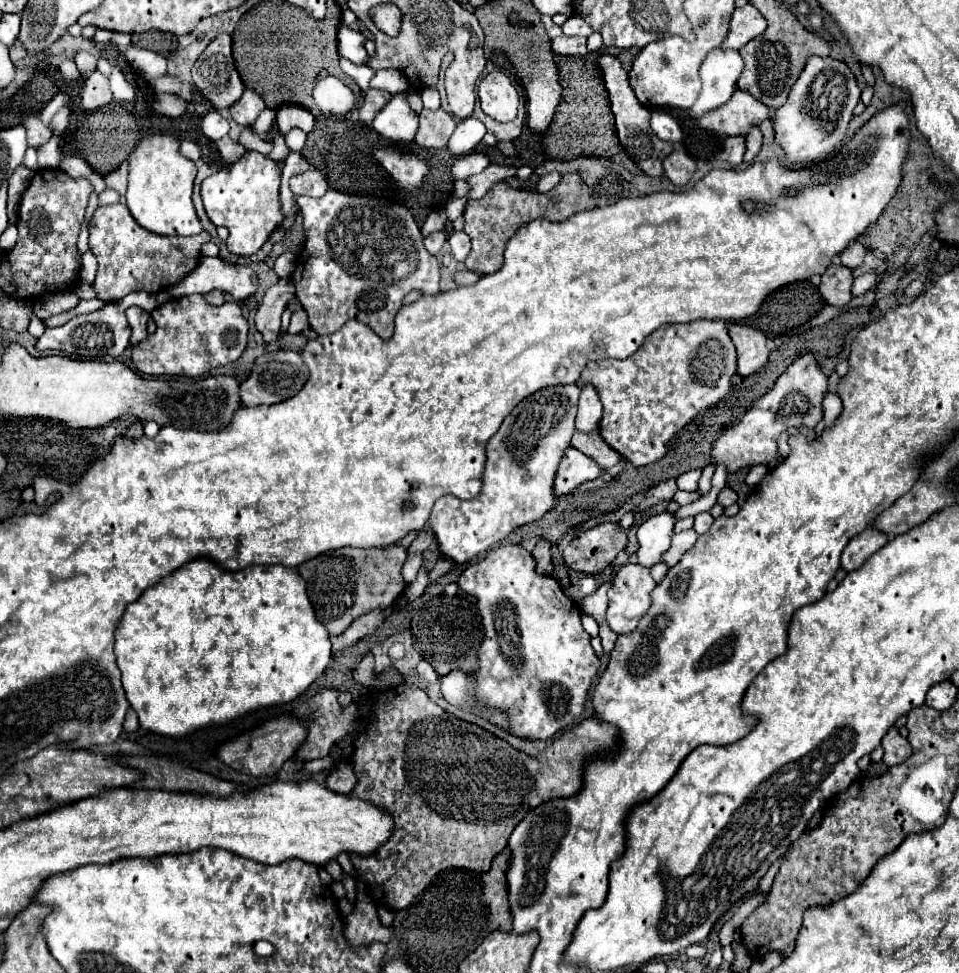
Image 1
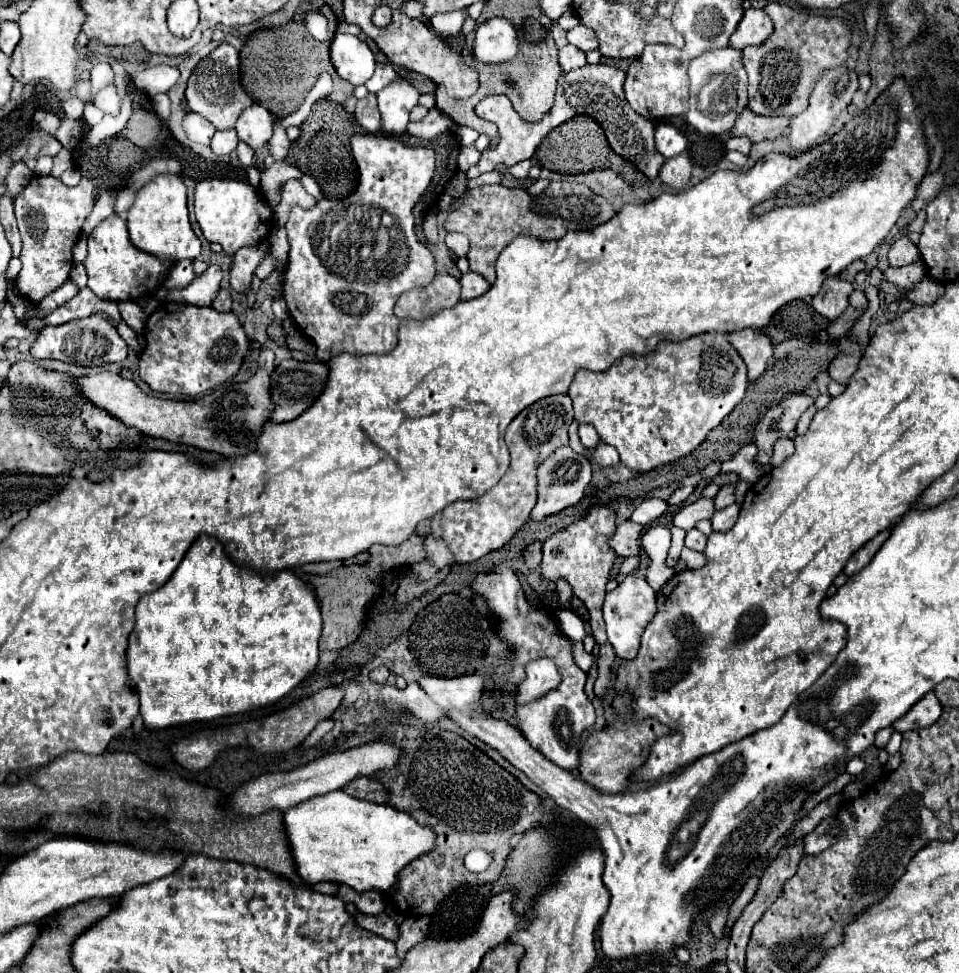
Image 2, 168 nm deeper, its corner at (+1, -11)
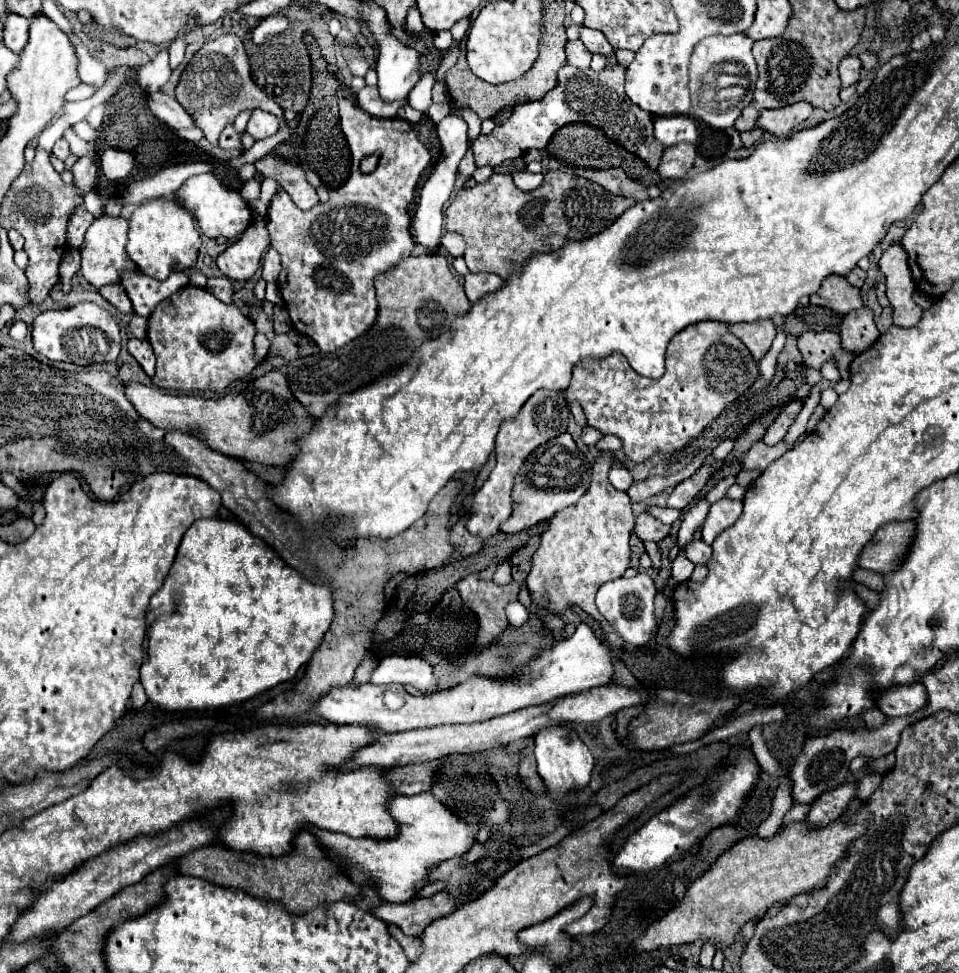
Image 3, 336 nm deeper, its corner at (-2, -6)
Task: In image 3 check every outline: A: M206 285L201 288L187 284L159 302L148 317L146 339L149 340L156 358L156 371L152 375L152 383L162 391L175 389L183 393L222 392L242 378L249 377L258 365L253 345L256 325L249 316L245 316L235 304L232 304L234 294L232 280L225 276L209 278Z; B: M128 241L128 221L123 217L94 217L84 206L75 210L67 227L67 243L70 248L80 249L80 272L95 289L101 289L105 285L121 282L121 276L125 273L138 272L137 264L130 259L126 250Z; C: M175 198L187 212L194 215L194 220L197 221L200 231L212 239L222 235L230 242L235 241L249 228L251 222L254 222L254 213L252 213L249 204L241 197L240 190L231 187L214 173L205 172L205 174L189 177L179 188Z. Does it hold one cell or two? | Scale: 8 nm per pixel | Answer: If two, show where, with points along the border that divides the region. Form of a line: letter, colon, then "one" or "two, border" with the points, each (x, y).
A: two, border (204, 288), (222, 302), (231, 304)
B: two, border (95, 218), (84, 234), (79, 248)
C: one

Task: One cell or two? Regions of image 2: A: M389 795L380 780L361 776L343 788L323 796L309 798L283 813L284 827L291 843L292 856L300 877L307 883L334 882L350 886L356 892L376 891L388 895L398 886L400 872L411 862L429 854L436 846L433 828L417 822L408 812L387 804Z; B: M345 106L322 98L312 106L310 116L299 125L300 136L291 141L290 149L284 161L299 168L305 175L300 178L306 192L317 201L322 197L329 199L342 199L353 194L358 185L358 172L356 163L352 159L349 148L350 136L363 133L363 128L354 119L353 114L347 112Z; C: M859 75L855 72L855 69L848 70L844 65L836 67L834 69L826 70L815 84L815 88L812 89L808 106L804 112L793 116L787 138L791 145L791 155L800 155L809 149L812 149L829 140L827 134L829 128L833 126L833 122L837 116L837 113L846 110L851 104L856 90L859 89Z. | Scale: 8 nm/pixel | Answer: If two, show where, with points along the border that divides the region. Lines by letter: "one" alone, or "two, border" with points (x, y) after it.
A: two, border (343, 791), (353, 797), (367, 801), (386, 803)
B: two, border (305, 174), (309, 175), (317, 183), (323, 196)
C: one

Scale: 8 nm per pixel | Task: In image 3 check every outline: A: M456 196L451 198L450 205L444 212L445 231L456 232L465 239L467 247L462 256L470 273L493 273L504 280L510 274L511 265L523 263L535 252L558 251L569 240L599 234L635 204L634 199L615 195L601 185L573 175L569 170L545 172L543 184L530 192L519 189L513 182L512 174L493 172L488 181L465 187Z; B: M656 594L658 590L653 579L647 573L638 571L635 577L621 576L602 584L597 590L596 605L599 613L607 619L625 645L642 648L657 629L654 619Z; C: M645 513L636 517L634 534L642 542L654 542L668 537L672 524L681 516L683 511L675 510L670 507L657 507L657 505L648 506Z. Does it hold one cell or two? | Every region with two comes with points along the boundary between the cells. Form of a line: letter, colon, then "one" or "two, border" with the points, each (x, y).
A: one
B: one
C: two, border (645, 512), (658, 520), (671, 526)

